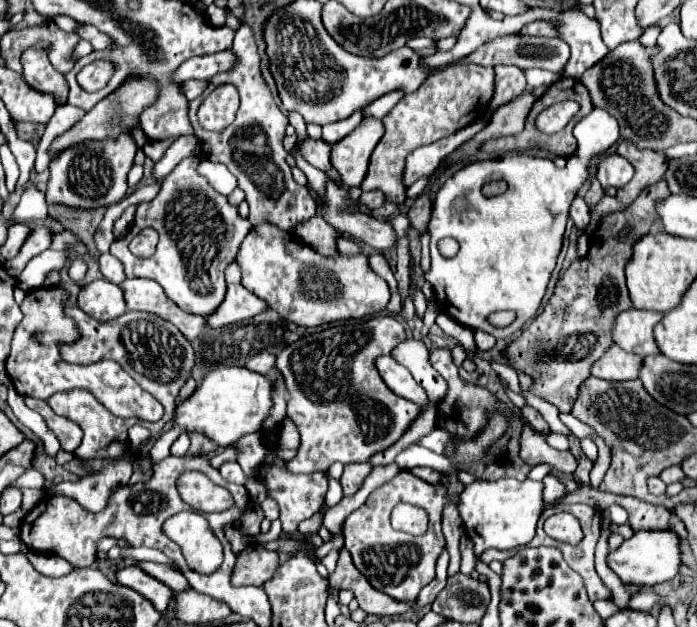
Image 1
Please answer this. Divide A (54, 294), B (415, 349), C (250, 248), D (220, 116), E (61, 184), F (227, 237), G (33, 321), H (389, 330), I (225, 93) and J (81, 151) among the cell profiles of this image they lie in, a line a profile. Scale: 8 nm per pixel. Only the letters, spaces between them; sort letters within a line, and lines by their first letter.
A G
B
C
D I
E J
F
H

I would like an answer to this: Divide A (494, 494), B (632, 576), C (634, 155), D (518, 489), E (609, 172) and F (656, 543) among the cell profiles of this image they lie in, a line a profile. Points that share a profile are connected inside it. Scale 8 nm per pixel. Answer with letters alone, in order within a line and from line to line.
A D
B F
C
E

